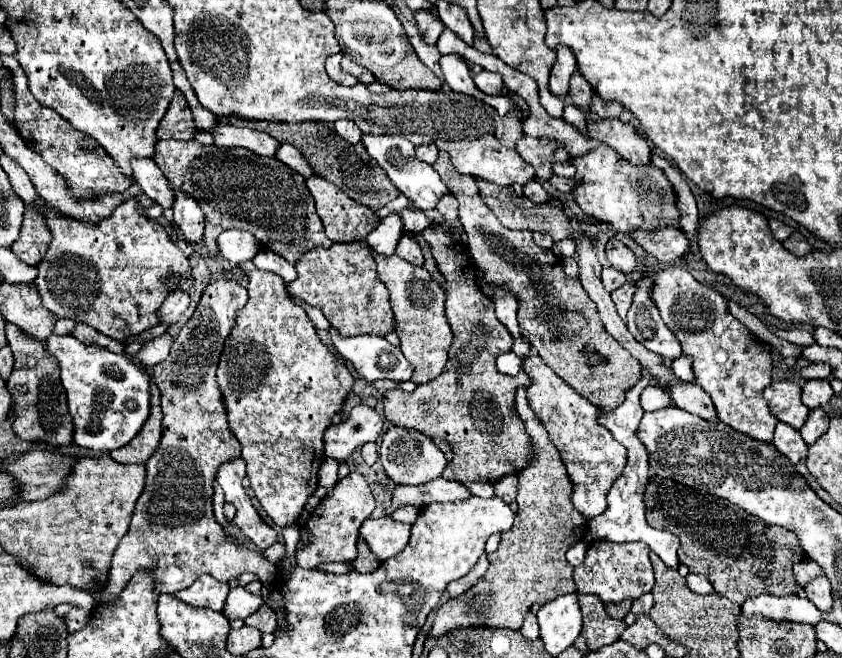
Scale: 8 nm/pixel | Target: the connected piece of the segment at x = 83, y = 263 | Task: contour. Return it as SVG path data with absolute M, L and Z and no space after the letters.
M1 153L1 167L25 205L35 203L39 207L53 235L47 255L37 265L39 275L35 285L41 293L43 305L47 305L57 317L87 323L121 343L157 325L157 309L169 293L163 283L165 275L179 273L187 277L191 273L187 257L173 245L165 227L141 215L135 209L135 199L119 205L109 219L103 219L103 223L97 225L59 219L55 211L43 207L43 201L35 193L25 171L5 153Z

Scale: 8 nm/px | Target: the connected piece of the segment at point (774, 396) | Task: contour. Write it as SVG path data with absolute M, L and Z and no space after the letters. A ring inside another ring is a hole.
M793 381L771 383L765 389L765 399L769 401L771 413L793 429L801 429L809 417L809 409L801 403L801 387Z

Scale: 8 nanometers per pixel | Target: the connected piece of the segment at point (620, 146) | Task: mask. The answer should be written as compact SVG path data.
M621 119L589 121L589 137L599 139L601 143L607 143L633 165L651 163L651 149L647 141L633 129L631 123L623 123Z

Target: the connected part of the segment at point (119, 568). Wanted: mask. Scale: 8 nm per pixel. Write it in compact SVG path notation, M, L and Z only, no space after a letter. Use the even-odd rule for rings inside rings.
M233 279L211 281L203 289L203 295L199 299L199 305L197 305L193 317L185 323L179 337L175 337L169 357L163 363L153 367L155 385L161 391L163 437L161 437L161 445L155 451L155 455L145 463L147 483L145 483L141 497L137 499L129 531L121 539L119 547L115 549L111 569L109 569L109 581L105 585L105 591L97 599L99 603L113 601L119 595L117 591L123 591L123 587L127 585L131 575L139 569L153 569L155 589L159 593L177 593L181 589L187 589L203 573L213 575L217 581L229 581L233 577L239 577L245 571L251 571L251 573L259 575L263 585L269 585L275 579L275 565L269 563L263 555L259 555L259 553L251 551L249 547L245 547L243 543L239 543L237 539L229 537L227 531L215 521L213 505L211 505L213 479L217 475L219 465L241 455L239 441L233 435L233 431L229 429L227 409L223 405L223 397L221 397L221 389L219 389L215 371L217 371L217 363L219 363L221 351L223 351L223 343L235 323L237 311L245 303L247 303L247 289L241 287L237 281L233 281Z

